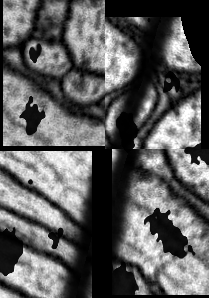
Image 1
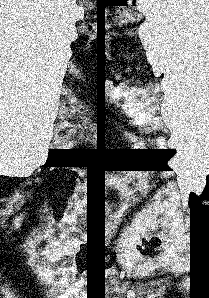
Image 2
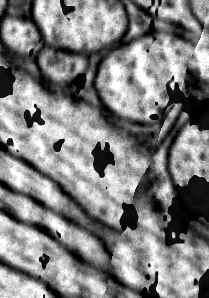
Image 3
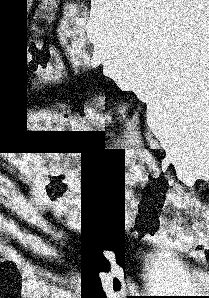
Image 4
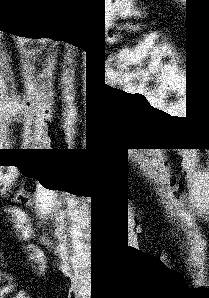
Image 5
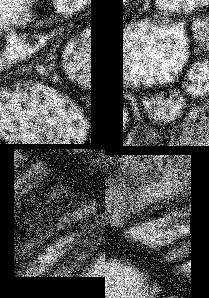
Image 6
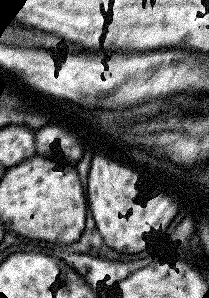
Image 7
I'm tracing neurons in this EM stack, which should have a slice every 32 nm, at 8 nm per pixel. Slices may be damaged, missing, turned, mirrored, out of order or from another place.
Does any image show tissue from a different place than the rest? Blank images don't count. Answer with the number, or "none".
2

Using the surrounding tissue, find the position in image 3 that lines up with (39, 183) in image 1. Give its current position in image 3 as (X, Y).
(29, 155)

